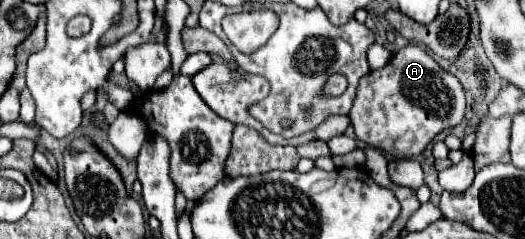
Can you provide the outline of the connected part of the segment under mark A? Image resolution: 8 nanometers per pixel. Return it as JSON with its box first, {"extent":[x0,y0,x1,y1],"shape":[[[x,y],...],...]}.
{"extent":[350,44,464,158],"shape":[[[408,44],[406,48],[398,50],[390,62],[374,72],[368,72],[360,84],[358,84],[358,92],[354,98],[354,106],[350,110],[350,120],[352,126],[356,130],[356,136],[360,142],[384,150],[388,154],[392,154],[394,158],[414,158],[418,154],[424,152],[424,148],[444,130],[452,130],[454,126],[458,126],[464,118],[464,88],[460,84],[460,80],[442,70],[438,66],[438,62],[420,46],[416,44]]]}

